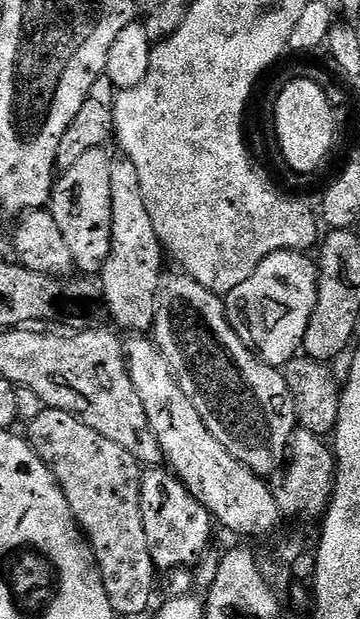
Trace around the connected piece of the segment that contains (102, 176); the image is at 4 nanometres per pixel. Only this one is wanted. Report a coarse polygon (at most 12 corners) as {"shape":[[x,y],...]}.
{"shape":[[88,150],[55,179],[54,215],[75,269],[112,250],[112,166]]}

